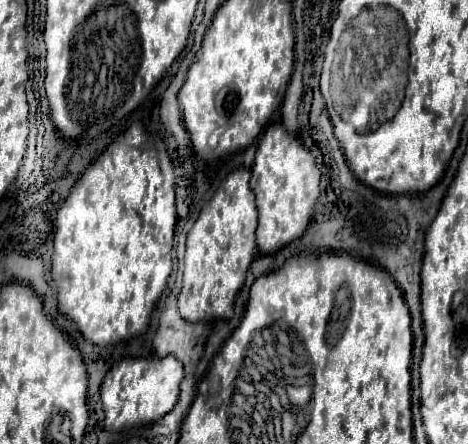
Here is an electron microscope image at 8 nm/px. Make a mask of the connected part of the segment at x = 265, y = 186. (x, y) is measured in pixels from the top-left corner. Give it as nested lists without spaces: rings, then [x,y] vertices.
[[[272,123],[264,129],[258,141],[250,179],[258,207],[256,243],[260,253],[274,253],[306,231],[320,195],[320,177],[322,175],[316,167],[312,151],[308,151],[294,135],[290,135],[282,123]]]

